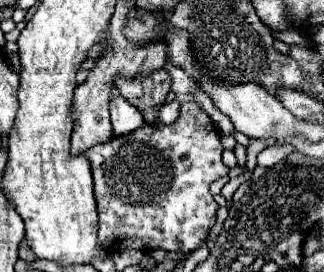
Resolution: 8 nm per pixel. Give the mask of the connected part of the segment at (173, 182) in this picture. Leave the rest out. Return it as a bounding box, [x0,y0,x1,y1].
[86,61,228,253]

